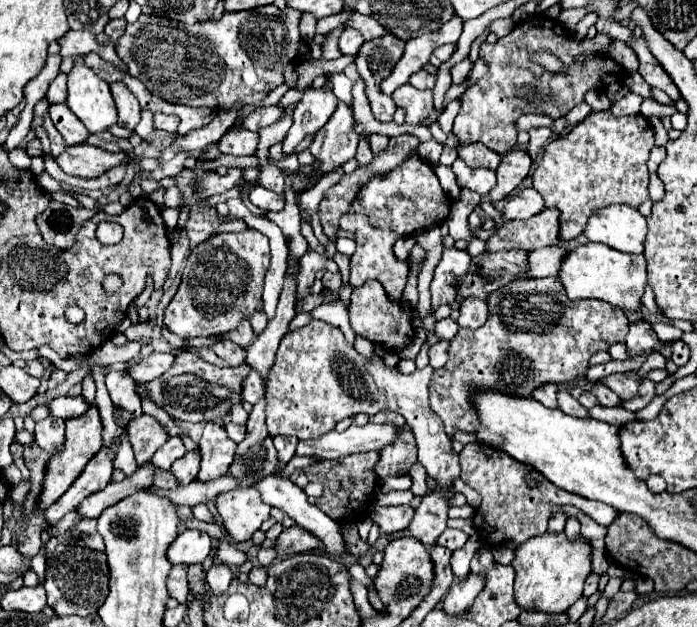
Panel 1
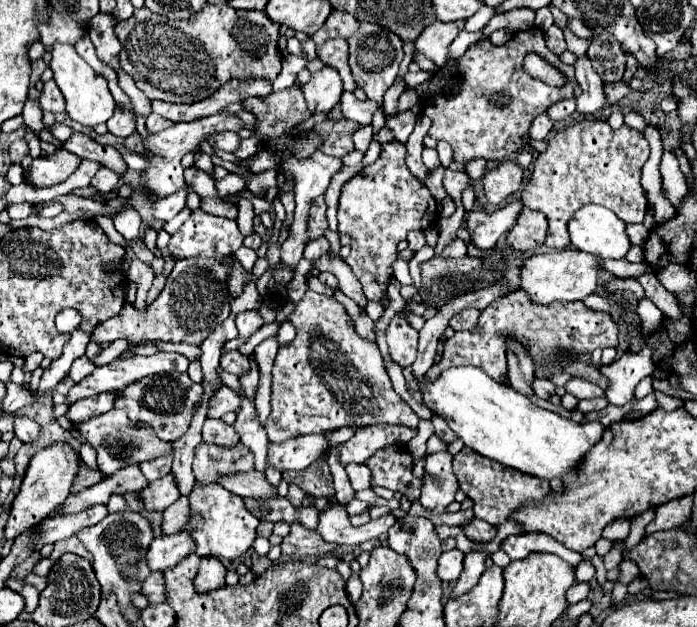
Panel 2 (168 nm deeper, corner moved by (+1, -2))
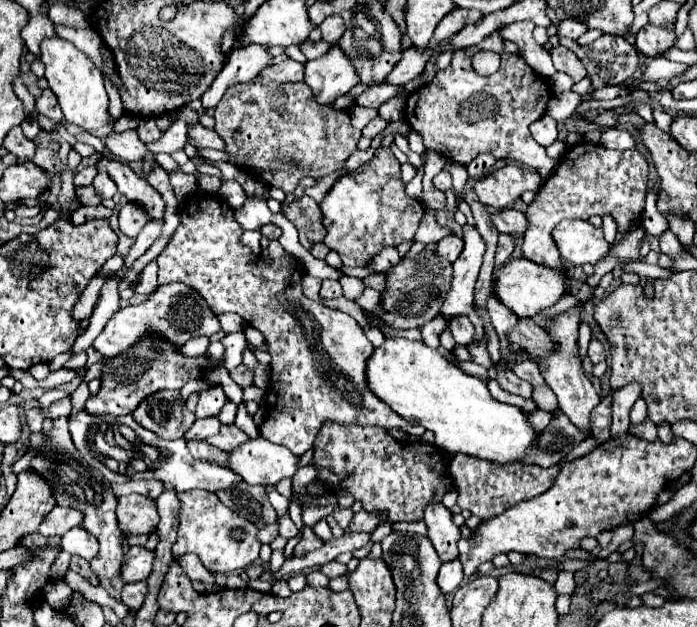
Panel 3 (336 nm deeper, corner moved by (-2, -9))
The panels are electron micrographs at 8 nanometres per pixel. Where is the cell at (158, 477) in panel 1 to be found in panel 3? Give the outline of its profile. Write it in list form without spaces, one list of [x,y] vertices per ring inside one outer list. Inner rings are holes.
[[[54,507],[38,527],[38,533],[44,537],[62,537],[66,531],[70,531],[74,525],[80,525],[84,515],[80,511],[70,507]]]

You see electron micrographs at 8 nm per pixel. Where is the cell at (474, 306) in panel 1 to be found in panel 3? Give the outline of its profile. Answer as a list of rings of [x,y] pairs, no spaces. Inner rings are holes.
[[[468,317],[450,319],[448,329],[450,329],[452,337],[456,339],[456,343],[460,343],[460,345],[468,345],[472,341],[472,337],[474,337],[474,325],[470,323]]]

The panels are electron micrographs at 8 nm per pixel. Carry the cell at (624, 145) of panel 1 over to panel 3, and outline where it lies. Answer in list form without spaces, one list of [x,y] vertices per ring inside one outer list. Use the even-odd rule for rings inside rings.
[[[596,145],[594,151],[576,155],[574,147],[562,157],[552,177],[536,193],[536,199],[528,205],[528,231],[524,233],[522,255],[538,265],[562,271],[560,251],[552,243],[550,231],[562,219],[590,219],[592,215],[612,215],[618,223],[618,231],[626,233],[634,219],[642,215],[644,195],[648,181],[648,163],[636,149],[632,151],[610,151]]]

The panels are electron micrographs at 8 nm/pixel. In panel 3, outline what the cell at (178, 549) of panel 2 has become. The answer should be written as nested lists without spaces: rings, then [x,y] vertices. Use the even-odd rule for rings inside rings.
[[[130,547],[128,559],[120,565],[120,579],[122,583],[134,583],[134,581],[144,581],[154,563],[154,553],[148,551],[146,547]]]

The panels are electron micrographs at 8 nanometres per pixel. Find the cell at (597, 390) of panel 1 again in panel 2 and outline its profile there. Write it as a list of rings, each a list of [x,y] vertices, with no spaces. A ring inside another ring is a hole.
[[[571,378],[565,384],[565,390],[569,394],[577,396],[577,400],[583,400],[583,398],[603,398],[605,396],[605,390],[601,390],[597,384],[591,384],[591,382],[581,380],[581,378]]]

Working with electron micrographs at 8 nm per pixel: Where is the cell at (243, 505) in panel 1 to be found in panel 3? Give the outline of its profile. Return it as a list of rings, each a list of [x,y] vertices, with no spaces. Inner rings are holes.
[[[186,491],[178,493],[180,511],[178,511],[178,541],[174,543],[174,555],[194,553],[200,557],[202,565],[212,573],[232,573],[236,569],[250,567],[258,559],[260,541],[256,539],[256,525],[240,517],[208,491]]]

